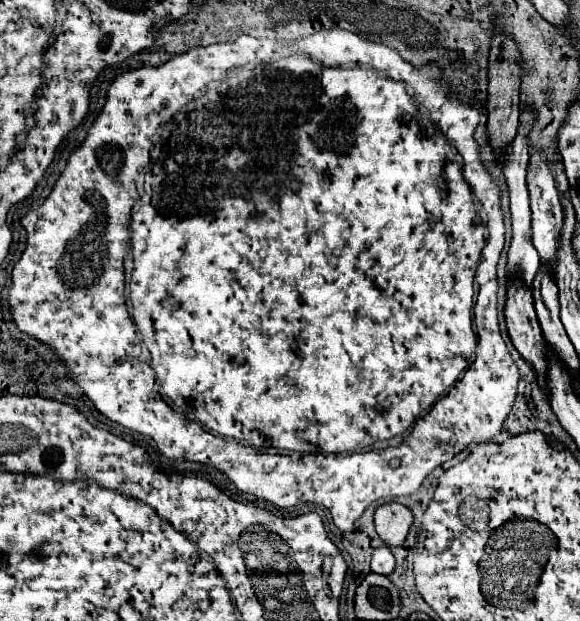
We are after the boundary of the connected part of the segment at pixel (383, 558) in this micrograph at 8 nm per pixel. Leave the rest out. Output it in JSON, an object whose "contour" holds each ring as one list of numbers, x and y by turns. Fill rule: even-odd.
{"contour":[[387,545,377,547,373,551,373,559,371,559,371,571,379,573,379,575,391,575,395,569,395,557,391,553,391,549]]}

